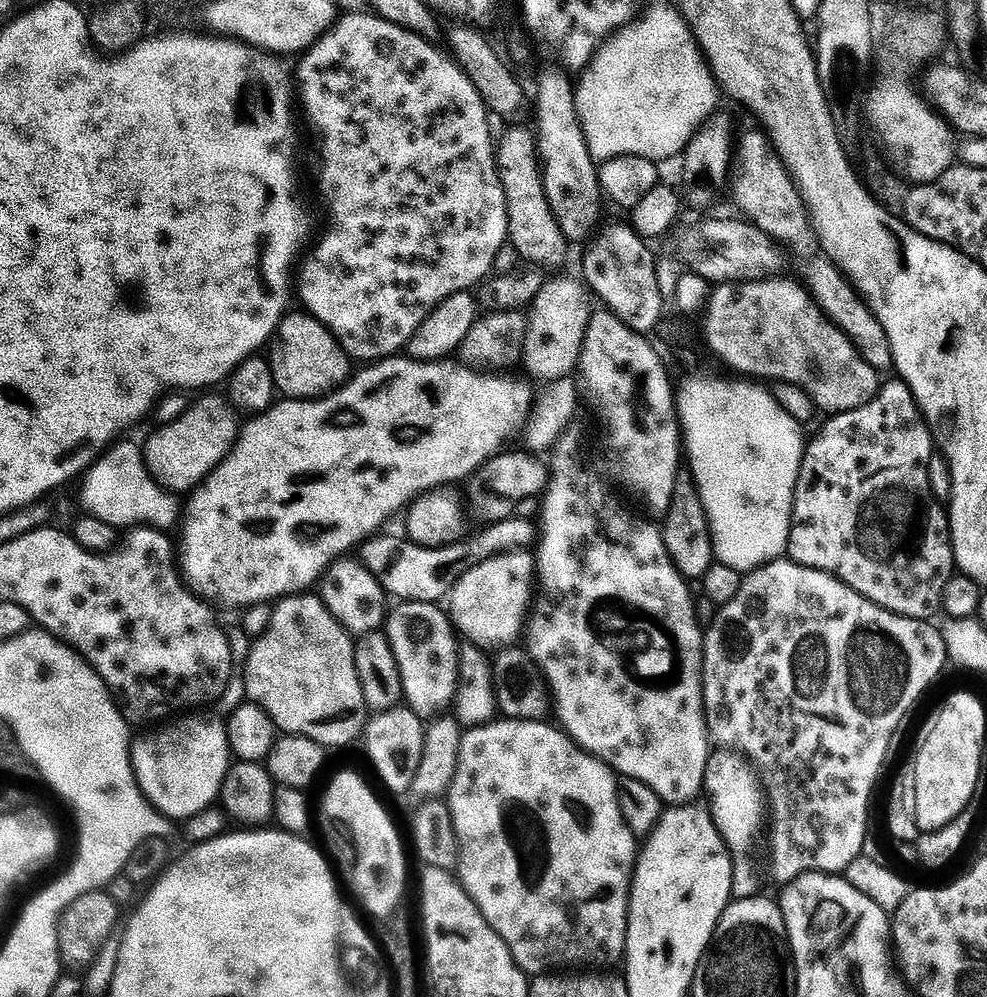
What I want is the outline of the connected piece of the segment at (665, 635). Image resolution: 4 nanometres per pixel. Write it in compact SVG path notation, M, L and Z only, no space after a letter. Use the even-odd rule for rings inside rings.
M600 596L591 608L588 608L588 632L608 652L615 663L622 666L622 671L640 688L648 688L648 692L664 692L675 687L680 681L680 672L684 668L684 656L680 653L680 640L676 640L674 629L668 628L660 616L637 604L632 604L616 596ZM676 664L681 670L676 668ZM650 670L648 674L644 674Z

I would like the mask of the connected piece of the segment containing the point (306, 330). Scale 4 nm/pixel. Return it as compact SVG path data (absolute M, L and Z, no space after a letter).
M307 314L292 315L285 315L281 320L278 339L275 341L276 349L270 355L276 387L285 397L293 400L314 400L330 396L348 383L350 357L340 345L338 337L325 324Z

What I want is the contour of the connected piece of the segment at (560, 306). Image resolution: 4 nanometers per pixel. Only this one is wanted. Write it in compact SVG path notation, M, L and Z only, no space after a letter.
M545 279L542 290L532 299L526 312L526 331L522 341L522 368L536 380L564 382L577 371L588 329L588 296L579 279Z

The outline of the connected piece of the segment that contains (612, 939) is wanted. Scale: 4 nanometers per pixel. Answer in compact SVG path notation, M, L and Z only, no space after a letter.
M500 718L491 724L467 729L460 737L458 770L446 797L452 812L456 841L460 844L458 879L488 925L506 942L510 954L516 959L516 965L532 978L553 970L604 970L607 964L616 964L619 960L621 963L625 959L628 946L628 897L632 891L632 873L638 859L637 837L626 826L618 806L617 773L603 760L585 752L567 732L556 728L538 720Z

